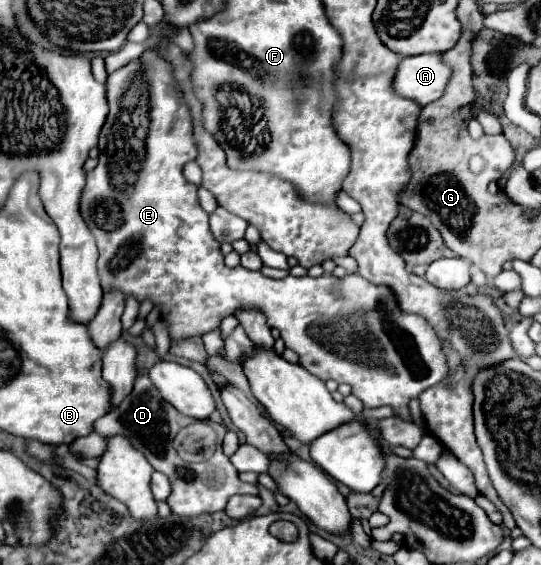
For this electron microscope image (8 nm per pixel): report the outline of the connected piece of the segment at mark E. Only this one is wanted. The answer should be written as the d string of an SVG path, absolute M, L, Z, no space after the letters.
M146 51L140 57L140 61L132 61L128 65L124 65L122 69L114 71L112 75L108 75L108 105L110 105L110 113L108 113L108 119L106 119L106 123L102 127L100 143L98 143L98 149L100 149L98 165L96 165L96 169L92 169L92 171L86 173L86 187L84 187L82 197L80 197L80 215L88 223L88 229L92 231L92 235L96 239L96 245L98 245L98 251L100 251L100 257L98 257L98 275L100 275L102 289L104 291L120 291L124 297L136 297L140 303L146 301L146 299L150 299L156 307L160 307L160 319L166 323L168 335L170 335L172 341L182 341L182 339L190 339L190 337L202 337L206 333L210 333L210 331L216 331L216 329L220 329L222 319L234 315L238 309L258 309L258 311L264 311L264 315L268 317L268 327L280 331L280 337L284 339L286 347L292 349L292 351L296 351L300 355L300 365L304 369L308 369L312 375L316 375L322 381L334 379L336 383L348 383L354 389L354 395L364 403L364 407L390 405L394 409L396 417L412 421L410 413L404 413L404 410L408 409L410 399L418 397L422 391L426 391L428 387L436 385L446 375L444 353L442 353L440 341L438 341L436 333L432 331L432 327L422 317L418 317L418 315L404 315L398 309L396 299L394 299L394 295L390 293L388 287L372 285L370 281L366 281L360 275L346 275L344 279L326 277L326 275L322 275L318 279L312 279L308 275L306 277L292 277L292 275L288 275L288 277L276 281L276 279L264 277L260 271L248 271L244 267L234 267L234 269L226 267L224 265L224 257L220 253L220 245L216 243L216 239L210 233L208 213L204 213L202 207L200 207L200 203L198 203L198 197L196 197L198 187L192 185L192 183L188 183L184 179L184 175L182 175L184 163L188 163L188 161L192 161L196 157L196 143L194 143L194 137L192 137L192 121L190 121L188 105L186 105L186 101L182 97L180 87L172 79L172 71L170 71L168 63L164 63L164 59L160 59L154 51Z

